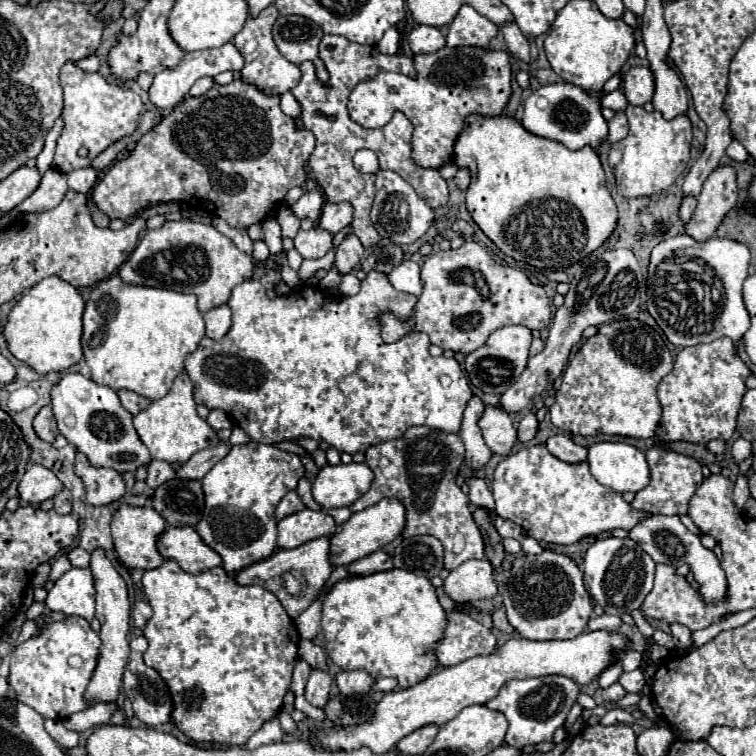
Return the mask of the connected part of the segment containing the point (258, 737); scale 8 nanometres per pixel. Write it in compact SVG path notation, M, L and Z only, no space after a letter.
M275 717L275 719L267 721L267 723L247 741L247 747L249 747L249 749L255 749L255 747L259 747L259 745L263 745L263 743L277 743L277 741L281 741L281 737L283 737L283 729L281 729L281 725L279 725L279 719Z

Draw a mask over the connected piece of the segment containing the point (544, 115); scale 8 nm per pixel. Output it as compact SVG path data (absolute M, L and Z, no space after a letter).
M551 83L533 91L531 97L525 101L525 113L521 117L521 123L527 131L539 137L555 139L569 149L581 149L585 145L597 149L607 137L607 121L601 115L599 99L589 97L583 89L571 83Z

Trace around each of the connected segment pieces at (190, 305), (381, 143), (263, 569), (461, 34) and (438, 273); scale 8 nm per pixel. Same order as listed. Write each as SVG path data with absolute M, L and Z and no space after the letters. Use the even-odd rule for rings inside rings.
M115 273L111 275L107 281L101 281L89 295L87 295L87 303L85 303L85 313L83 313L83 337L81 337L81 345L83 345L83 355L85 355L85 361L91 369L91 379L99 385L107 385L111 389L129 389L129 391L135 391L147 399L161 399L173 385L173 379L183 371L183 361L189 353L193 353L199 345L199 341L205 337L205 323L203 323L203 317L197 309L197 297L195 295L187 295L187 293L177 293L177 291L171 291L171 289L159 289L159 287L147 287L147 285L129 285L129 283L123 283L123 279Z
M325 35L321 45L319 45L319 59L325 63L325 69L329 73L329 81L323 83L317 77L315 65L311 61L305 61L299 65L301 69L301 81L297 87L291 89L293 97L301 105L301 115L299 119L303 125L315 135L317 145L315 151L309 157L309 167L315 173L315 181L319 183L321 191L325 193L329 203L341 203L347 201L353 205L353 235L359 237L359 241L365 247L371 247L381 241L379 233L375 231L369 211L375 199L375 175L367 175L355 169L353 165L353 155L357 149L371 149L379 157L379 167L397 171L413 189L417 195L427 201L429 207L437 209L447 203L447 183L439 175L437 169L425 169L419 167L413 157L411 157L411 135L413 135L413 125L403 113L395 113L391 123L387 123L383 129L363 129L355 121L351 121L347 113L347 97L351 89L363 81L375 77L379 71L395 71L403 73L407 77L415 77L415 67L413 59L405 55L381 55L375 47L369 45L359 45L353 41L347 41L345 37L339 35Z
M319 537L319 539L307 541L307 543L303 543L303 545L295 547L295 549L279 549L279 551L275 551L269 559L257 561L257 563L253 563L253 565L241 569L241 571L235 575L235 581L237 581L239 585L259 585L259 587L263 587L263 589L267 589L267 591L279 595L279 601L281 601L281 605L285 607L287 615L289 615L291 619L295 619L301 611L305 611L305 609L317 599L319 591L323 589L323 585L327 583L327 579L329 579L329 575L331 575L331 571L333 571L331 563L327 561L327 553L329 553L329 537ZM293 571L297 571L297 575L303 579L303 585L305 585L303 591L301 591L297 597L285 591L285 587L283 587L283 577L281 577L281 575L293 573Z
M463 5L449 25L447 47L481 47L487 49L489 41L497 35L499 27L487 17L479 15L471 5Z
M465 241L459 249L431 253L421 267L421 283L423 283L423 293L419 295L419 301L407 319L401 319L401 317L393 315L391 311L383 311L379 315L381 339L385 343L395 343L409 333L427 333L433 345L439 345L441 349L451 349L455 353L461 351L467 355L467 353L479 349L481 345L485 345L487 337L495 329L501 329L507 325L523 325L527 329L543 329L551 321L551 299L547 297L545 289L541 285L531 283L531 279L521 269L495 263L491 259L491 255L475 241Z

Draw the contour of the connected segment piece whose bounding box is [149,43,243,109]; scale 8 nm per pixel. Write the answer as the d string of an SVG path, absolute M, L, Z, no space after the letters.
M225 43L223 47L217 47L217 49L185 53L183 59L173 69L165 69L165 71L155 75L153 85L149 89L149 99L159 109L173 109L179 101L183 101L183 97L189 93L191 85L197 79L201 79L201 77L215 77L217 73L223 73L223 71L241 71L241 67L243 67L243 57L235 49L233 43Z

